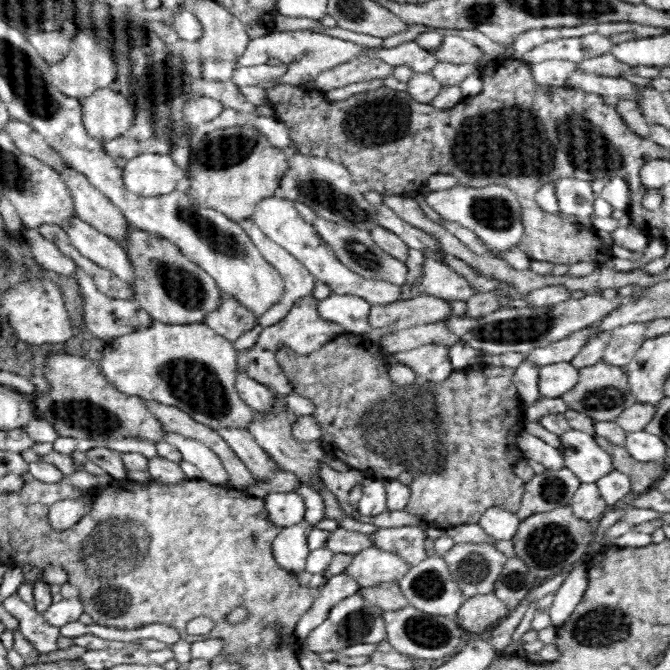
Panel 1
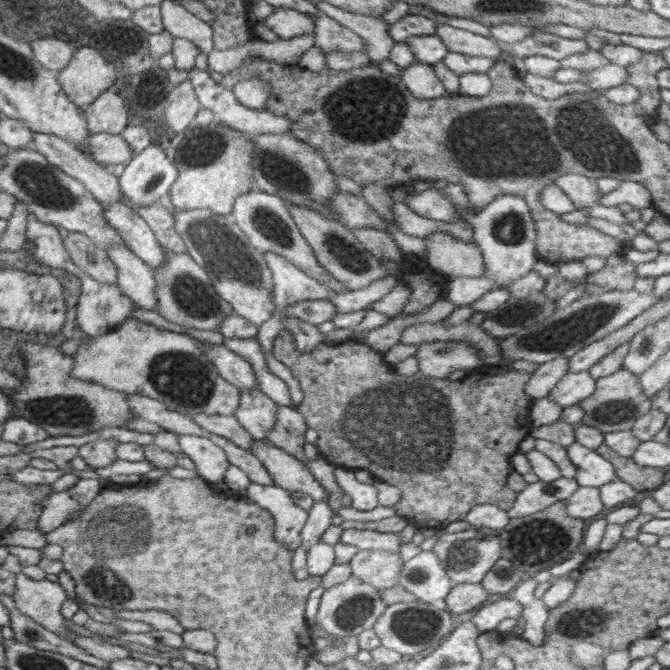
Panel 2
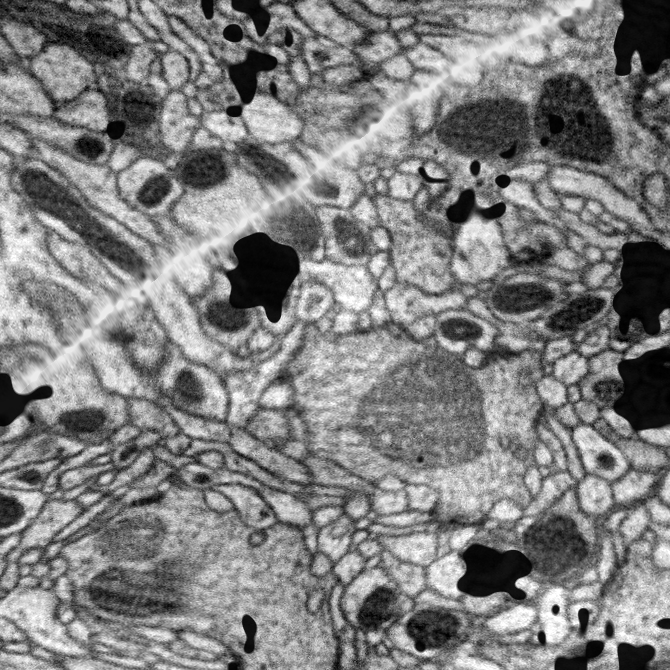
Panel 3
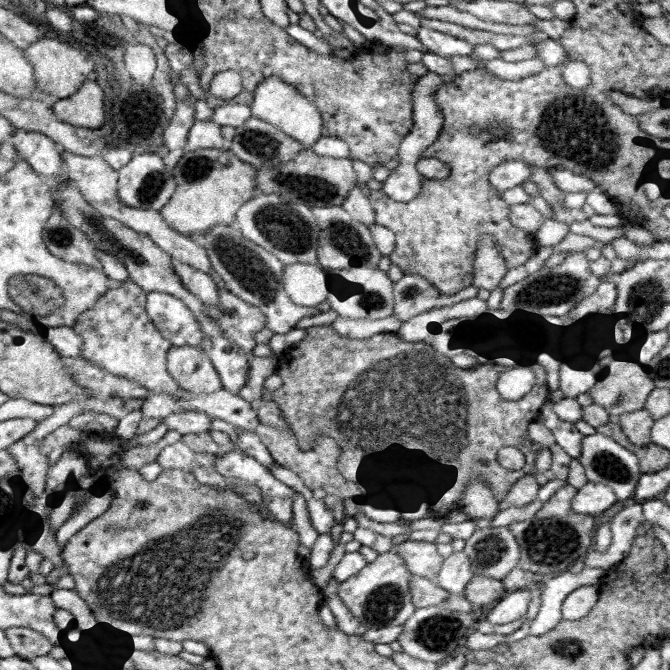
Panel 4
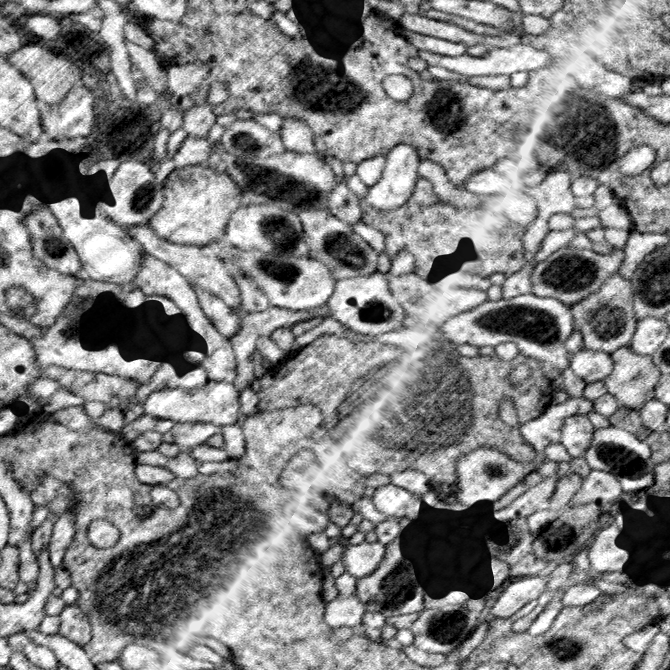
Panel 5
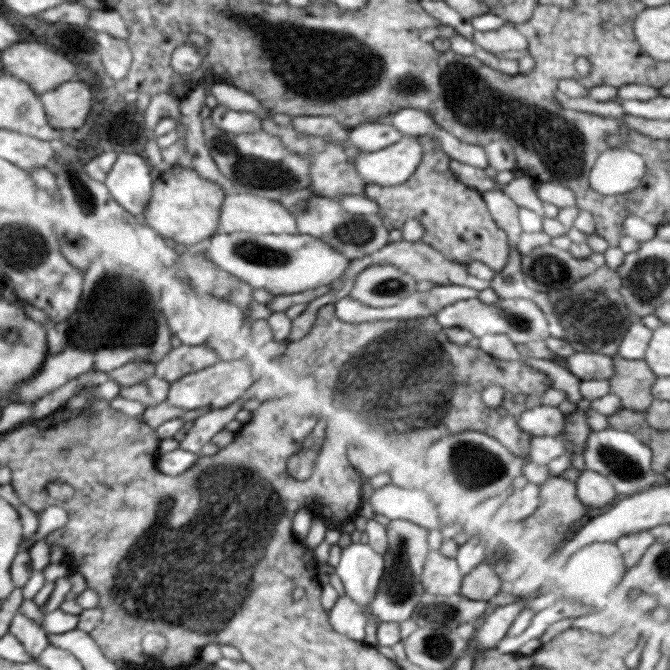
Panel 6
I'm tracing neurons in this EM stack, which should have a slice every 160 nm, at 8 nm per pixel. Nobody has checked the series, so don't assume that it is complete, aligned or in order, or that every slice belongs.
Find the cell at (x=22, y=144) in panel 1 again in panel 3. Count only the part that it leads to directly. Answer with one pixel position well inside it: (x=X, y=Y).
(x=97, y=183)

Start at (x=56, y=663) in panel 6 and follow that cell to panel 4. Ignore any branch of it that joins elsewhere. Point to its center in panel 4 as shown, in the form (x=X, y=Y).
(x=26, y=643)

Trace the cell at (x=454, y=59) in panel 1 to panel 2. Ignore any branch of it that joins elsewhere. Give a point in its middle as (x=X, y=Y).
(x=466, y=44)

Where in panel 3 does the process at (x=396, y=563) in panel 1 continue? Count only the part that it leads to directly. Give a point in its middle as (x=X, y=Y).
(x=412, y=579)

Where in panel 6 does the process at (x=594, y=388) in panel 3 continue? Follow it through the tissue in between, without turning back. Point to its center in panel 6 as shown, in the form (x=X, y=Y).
(x=632, y=385)

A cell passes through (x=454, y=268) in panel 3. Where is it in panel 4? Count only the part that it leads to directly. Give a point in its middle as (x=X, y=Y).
(x=489, y=269)

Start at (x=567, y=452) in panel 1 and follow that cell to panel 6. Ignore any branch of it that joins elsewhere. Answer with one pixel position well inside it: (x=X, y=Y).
(x=628, y=463)

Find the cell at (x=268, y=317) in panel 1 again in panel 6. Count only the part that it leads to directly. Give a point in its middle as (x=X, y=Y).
(x=379, y=286)

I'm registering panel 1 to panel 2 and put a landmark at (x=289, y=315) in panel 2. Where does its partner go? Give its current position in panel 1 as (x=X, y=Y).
(x=295, y=311)

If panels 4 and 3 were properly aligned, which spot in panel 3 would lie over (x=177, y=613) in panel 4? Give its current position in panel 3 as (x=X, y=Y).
(x=191, y=610)

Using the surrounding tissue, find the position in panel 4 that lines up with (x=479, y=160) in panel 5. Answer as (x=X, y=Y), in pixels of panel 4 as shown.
(x=484, y=152)

